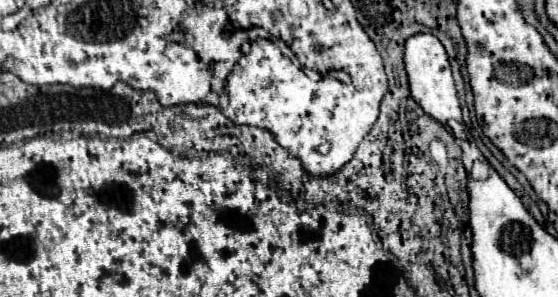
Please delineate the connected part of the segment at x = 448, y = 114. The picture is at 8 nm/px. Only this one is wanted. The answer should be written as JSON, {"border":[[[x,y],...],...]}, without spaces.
{"border":[[[415,34],[411,38],[407,38],[405,42],[405,70],[409,76],[409,90],[411,90],[411,98],[431,116],[435,118],[439,124],[443,124],[445,128],[449,128],[457,140],[457,144],[463,150],[463,166],[467,172],[471,172],[471,166],[475,160],[485,162],[483,154],[479,152],[479,148],[469,140],[467,128],[461,120],[461,108],[459,108],[459,98],[457,98],[457,90],[455,90],[455,82],[451,76],[451,66],[447,60],[447,52],[443,48],[443,44],[433,36],[433,34]]]}

